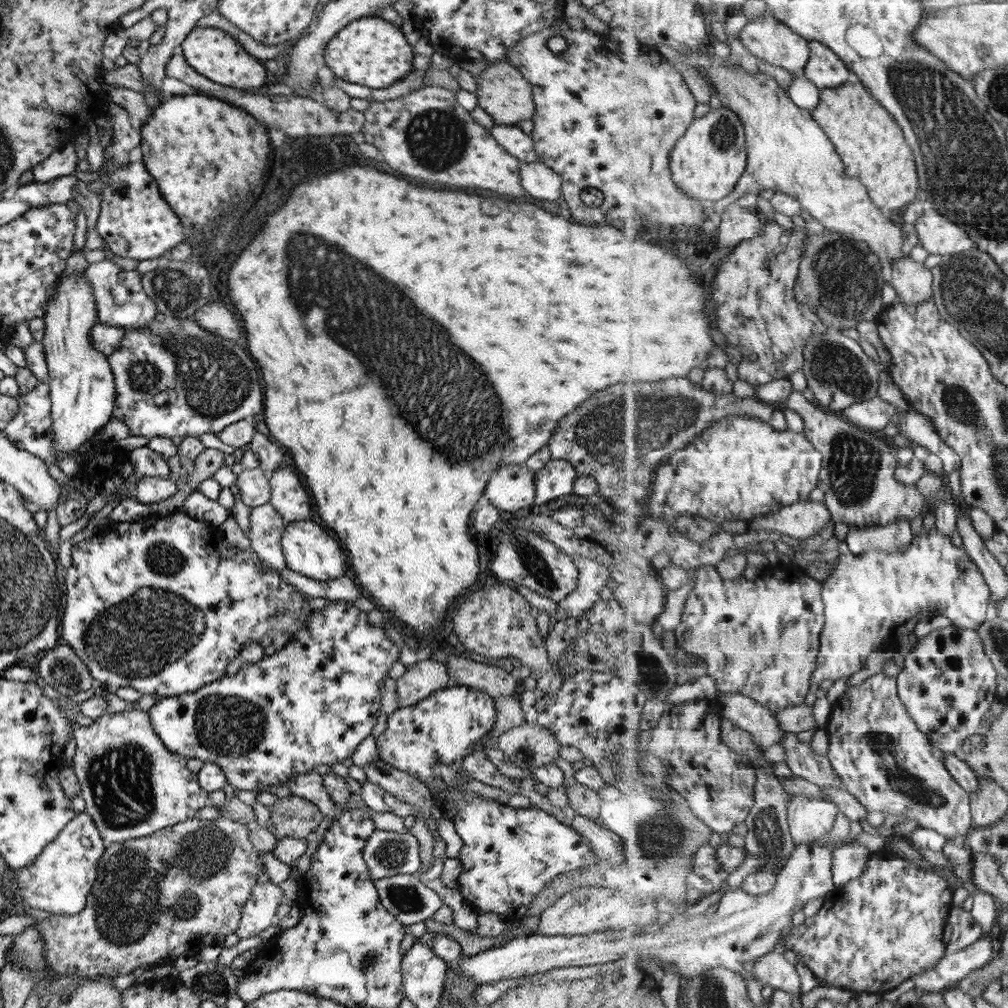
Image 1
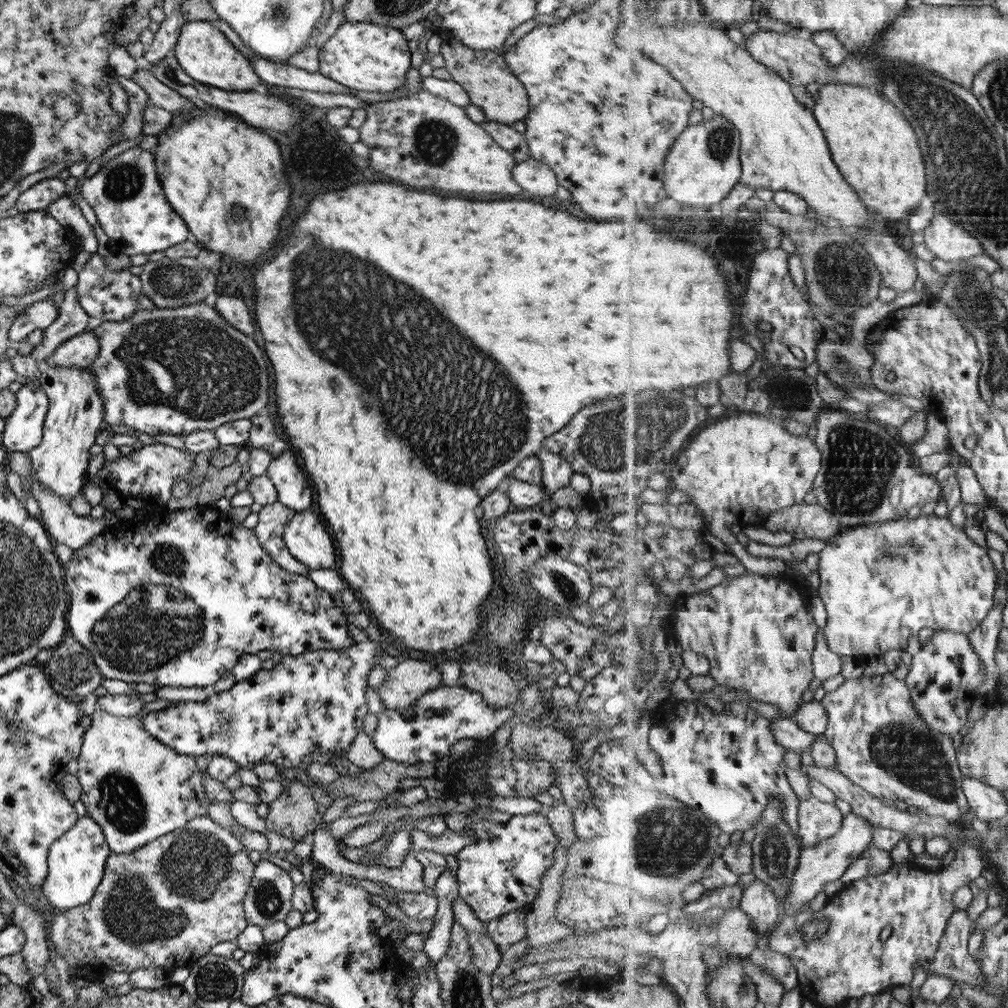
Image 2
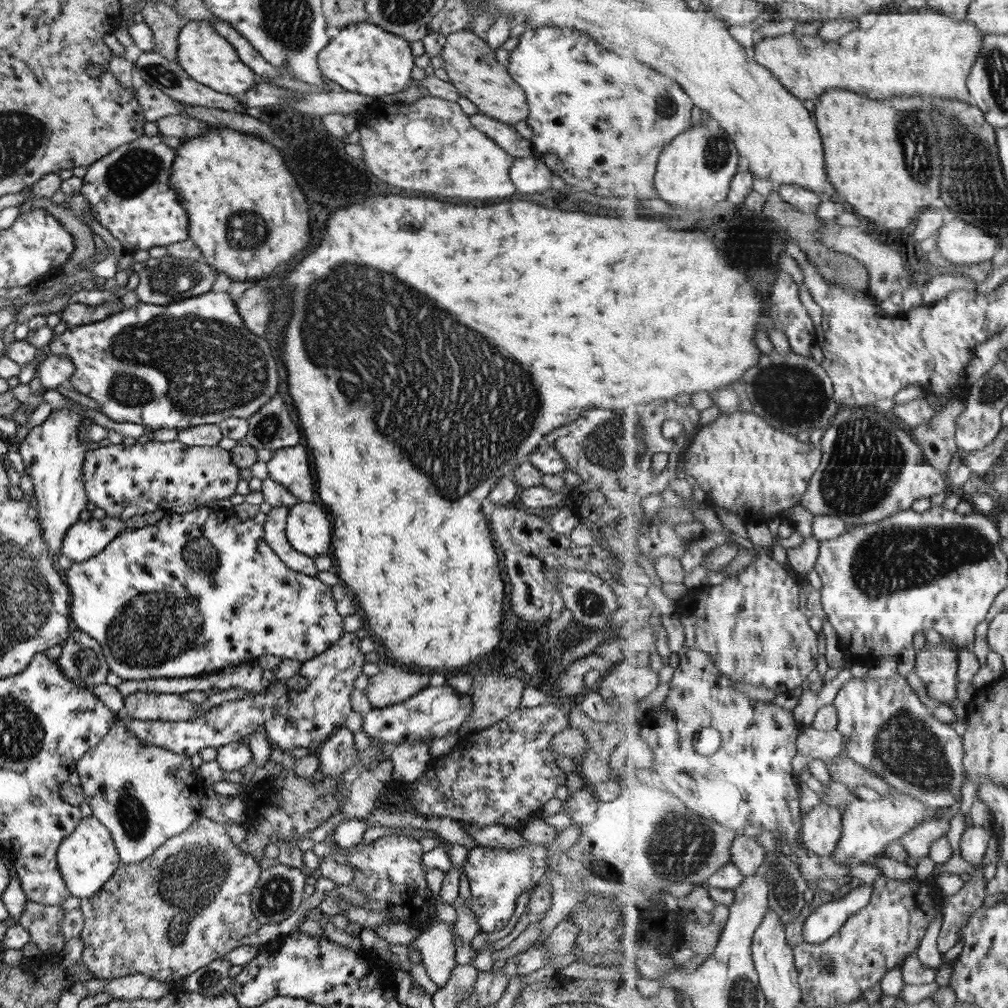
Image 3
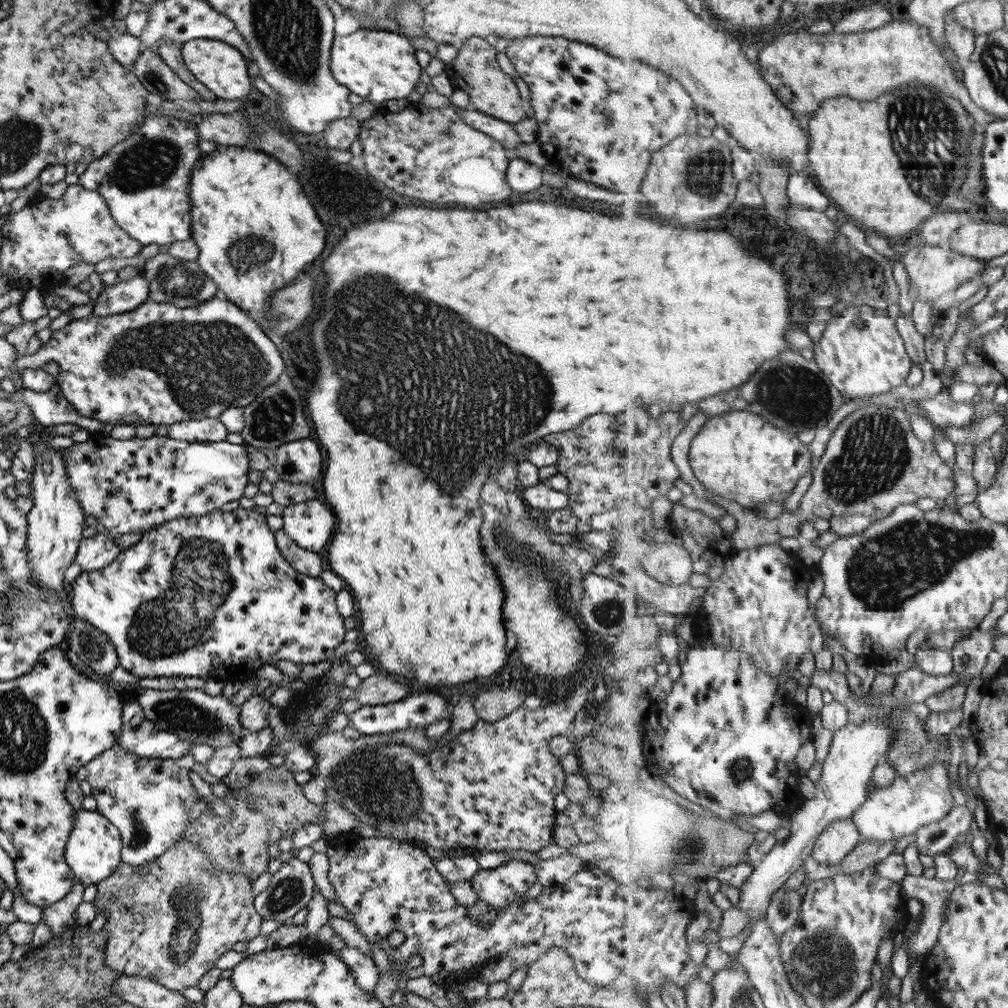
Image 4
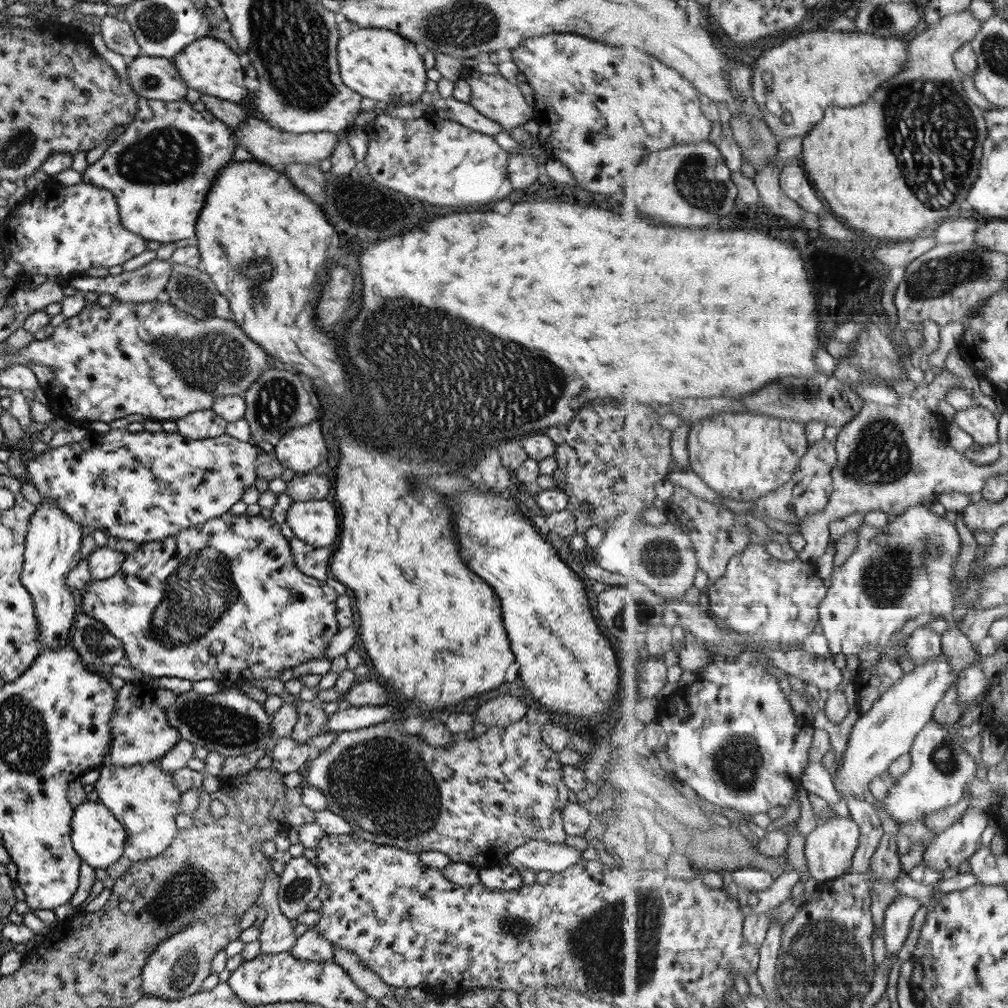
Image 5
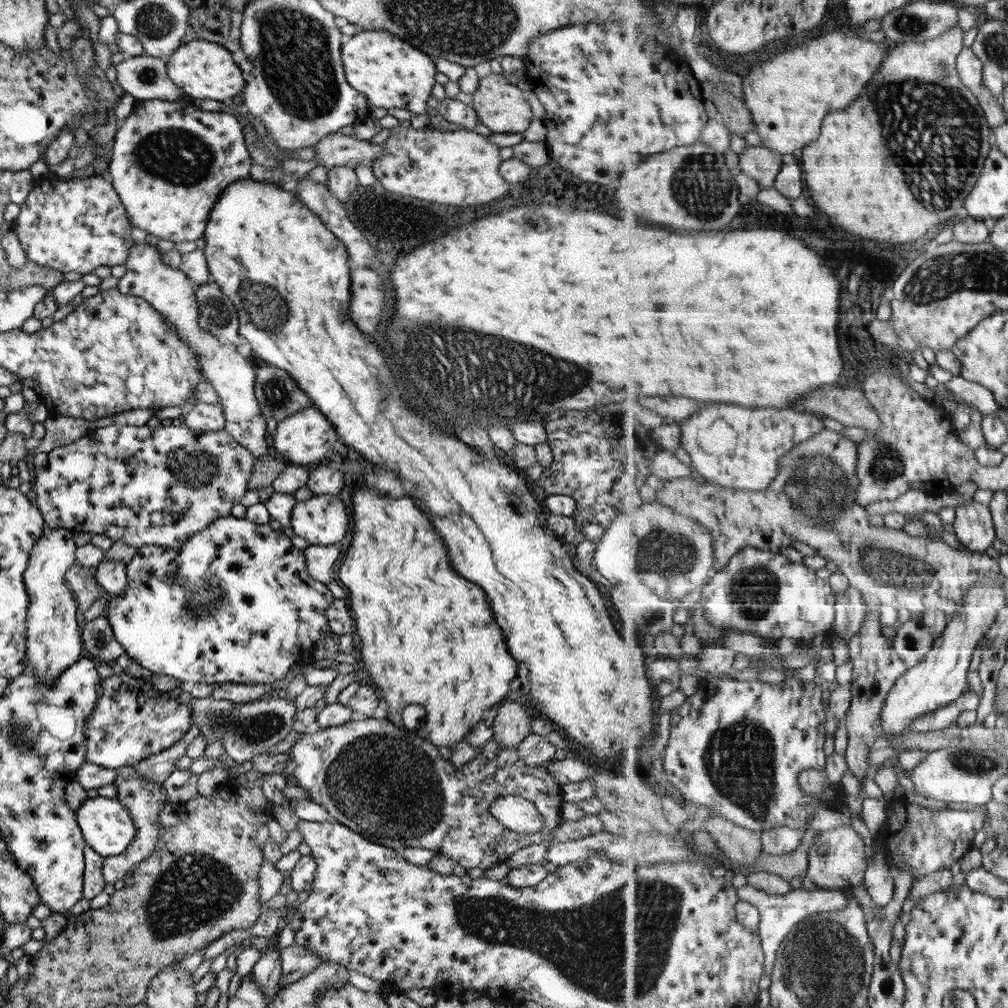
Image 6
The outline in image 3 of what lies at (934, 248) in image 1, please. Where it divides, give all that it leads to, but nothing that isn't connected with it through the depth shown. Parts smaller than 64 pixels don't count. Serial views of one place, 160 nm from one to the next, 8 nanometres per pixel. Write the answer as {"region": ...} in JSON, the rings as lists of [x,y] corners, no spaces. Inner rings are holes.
{"region":[[[953,220],[951,224],[943,225],[936,238],[937,250],[942,256],[959,264],[990,261],[1001,245],[1000,238],[965,220]]]}

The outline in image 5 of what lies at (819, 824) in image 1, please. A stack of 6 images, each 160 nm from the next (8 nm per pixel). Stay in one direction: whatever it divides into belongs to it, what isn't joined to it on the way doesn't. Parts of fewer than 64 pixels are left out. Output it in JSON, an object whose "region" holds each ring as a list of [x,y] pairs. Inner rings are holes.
{"region":[[[835,816],[807,835],[805,856],[811,878],[824,883],[852,872],[854,856],[860,845],[860,826],[851,816]]]}

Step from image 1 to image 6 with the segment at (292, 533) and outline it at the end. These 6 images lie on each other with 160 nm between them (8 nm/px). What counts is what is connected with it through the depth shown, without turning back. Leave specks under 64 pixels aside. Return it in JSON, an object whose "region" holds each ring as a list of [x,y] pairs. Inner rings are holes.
{"region":[[[315,494],[305,501],[297,501],[290,514],[289,528],[293,529],[293,535],[305,539],[309,545],[330,546],[340,542],[348,532],[345,504],[337,498],[337,494]]]}

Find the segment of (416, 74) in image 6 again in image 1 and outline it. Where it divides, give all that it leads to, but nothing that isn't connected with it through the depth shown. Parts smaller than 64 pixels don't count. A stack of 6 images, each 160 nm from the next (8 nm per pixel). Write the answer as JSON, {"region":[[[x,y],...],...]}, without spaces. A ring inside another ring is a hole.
{"region":[[[362,16],[349,21],[327,42],[321,53],[324,65],[335,78],[367,88],[387,88],[413,70],[412,48],[403,33],[381,17]]]}

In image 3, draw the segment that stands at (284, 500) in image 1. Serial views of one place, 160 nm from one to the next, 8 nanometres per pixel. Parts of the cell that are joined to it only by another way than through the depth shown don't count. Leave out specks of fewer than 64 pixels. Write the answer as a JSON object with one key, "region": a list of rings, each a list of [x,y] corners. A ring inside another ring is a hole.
{"region":[[[297,444],[292,447],[278,448],[272,451],[271,458],[266,462],[268,477],[285,487],[290,494],[301,502],[312,502],[313,480],[311,480],[310,455],[305,446]]]}

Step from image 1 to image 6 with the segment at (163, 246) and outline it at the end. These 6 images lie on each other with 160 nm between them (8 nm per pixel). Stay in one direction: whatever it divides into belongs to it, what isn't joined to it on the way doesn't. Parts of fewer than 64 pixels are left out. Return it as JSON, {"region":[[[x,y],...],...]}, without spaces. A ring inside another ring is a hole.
{"region":[[[187,97],[178,101],[136,101],[133,111],[123,120],[123,126],[114,133],[112,155],[106,167],[107,180],[138,234],[151,234],[174,243],[193,242],[201,238],[209,211],[219,193],[235,180],[251,178],[251,160],[239,122],[231,114],[221,111],[201,112],[192,101]]]}

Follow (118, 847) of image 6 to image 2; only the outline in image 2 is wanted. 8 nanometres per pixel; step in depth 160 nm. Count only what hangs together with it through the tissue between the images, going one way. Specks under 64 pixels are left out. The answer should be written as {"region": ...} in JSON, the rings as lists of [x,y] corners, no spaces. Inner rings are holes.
{"region":[[[86,814],[79,817],[57,840],[48,846],[46,856],[47,872],[40,891],[47,902],[63,910],[85,904],[97,888],[105,868],[105,859],[109,856],[109,847],[105,844],[101,827]]]}

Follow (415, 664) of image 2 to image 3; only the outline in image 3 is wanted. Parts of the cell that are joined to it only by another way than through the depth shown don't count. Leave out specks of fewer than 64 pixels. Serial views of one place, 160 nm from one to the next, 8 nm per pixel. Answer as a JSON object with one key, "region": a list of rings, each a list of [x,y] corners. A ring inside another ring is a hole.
{"region":[[[387,664],[381,667],[378,674],[368,678],[364,694],[372,708],[385,708],[417,694],[429,685],[431,676],[395,664]]]}

